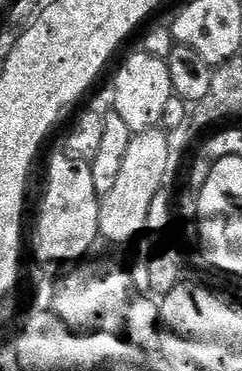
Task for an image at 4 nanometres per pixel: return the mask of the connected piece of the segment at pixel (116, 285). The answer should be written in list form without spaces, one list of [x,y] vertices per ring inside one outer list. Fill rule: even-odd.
[[[86,258],[78,262],[67,274],[55,280],[47,279],[40,283],[39,291],[35,295],[34,305],[42,312],[49,312],[57,315],[76,332],[97,332],[125,336],[126,340],[134,345],[151,349],[158,342],[158,334],[161,326],[159,324],[160,304],[144,293],[134,291],[131,283],[130,272],[115,259],[93,259]]]

